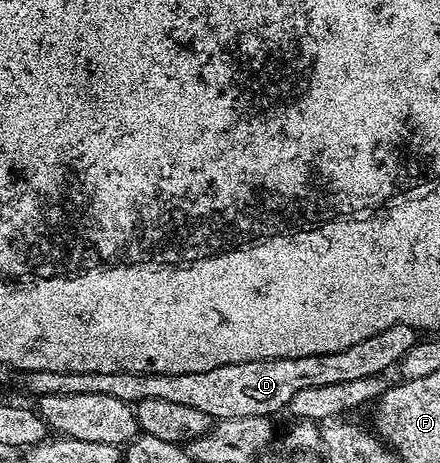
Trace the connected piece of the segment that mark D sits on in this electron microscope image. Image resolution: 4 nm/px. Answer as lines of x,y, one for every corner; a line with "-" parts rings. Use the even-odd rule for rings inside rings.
392,325
391,327
387,327
383,331
379,331
375,335
371,335
371,339
363,339
363,343
351,343
351,347
347,347
343,351
331,351
330,353
324,353
323,355
303,355
302,357
268,357
265,361
240,361
239,363
231,363
230,365
224,365
223,367
211,367
211,371
191,371
190,373
136,373
135,371
28,371
24,374
25,377
25,389
29,393
34,393
37,399
42,397
46,397
47,395
111,395
111,399
123,399
123,403
127,403
128,405
136,407
139,403
143,403
143,399
164,399
169,401
170,403
180,403
183,407
195,407
198,411
203,411
203,415
207,415
208,417
214,418
217,421
230,421
231,419
243,419
244,417
267,417
272,418
274,416
273,413
277,413
280,409
284,410
291,403
291,399
295,399
295,395
299,395
299,391
304,391
307,387
328,387
330,383
351,383
355,379
367,379
368,377
380,377
382,375
388,374
388,369
391,370
398,364
398,362
404,359
404,356
407,355
407,351
411,349
411,347
416,344
419,340
418,330
411,328
410,325

